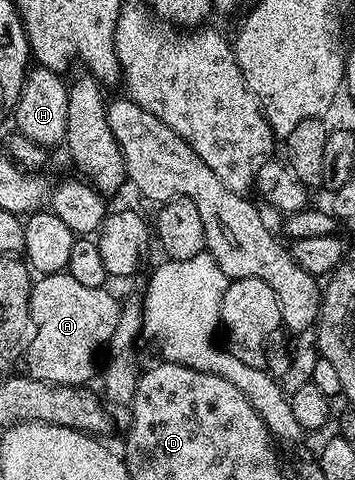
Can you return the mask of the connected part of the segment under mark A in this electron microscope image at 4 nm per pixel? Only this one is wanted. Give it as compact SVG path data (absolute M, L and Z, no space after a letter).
M69 272L64 273L47 273L38 276L33 283L33 290L31 291L31 299L29 300L29 319L31 322L31 336L28 338L29 350L25 353L25 361L29 364L29 369L27 369L28 376L34 377L37 380L46 381L49 384L55 385L71 385L71 386L84 386L85 381L89 381L93 376L98 376L99 373L99 361L97 365L97 352L104 350L109 344L111 335L115 331L115 323L119 319L121 314L121 305L119 301L116 301L111 294L108 293L108 288L102 287L96 289L95 287L83 287L83 283L77 282Z

